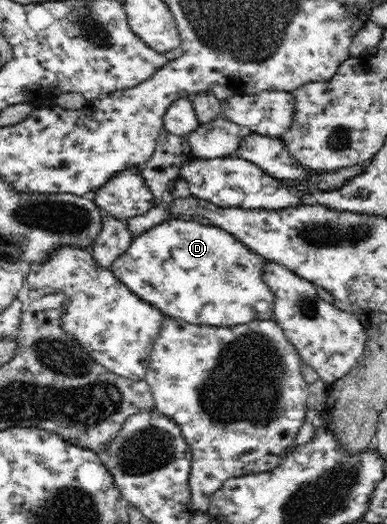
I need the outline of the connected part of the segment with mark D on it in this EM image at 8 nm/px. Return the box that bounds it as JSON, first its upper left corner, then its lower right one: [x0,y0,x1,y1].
[109,217,274,326]

